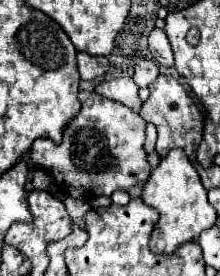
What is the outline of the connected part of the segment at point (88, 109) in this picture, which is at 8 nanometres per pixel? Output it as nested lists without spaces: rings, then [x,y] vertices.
[[[79,92],[81,110],[63,128],[61,144],[49,138],[37,138],[31,146],[31,160],[43,168],[55,184],[73,198],[111,196],[115,190],[129,190],[135,184],[143,184],[151,166],[143,150],[145,122],[125,104],[99,96],[97,92]]]

